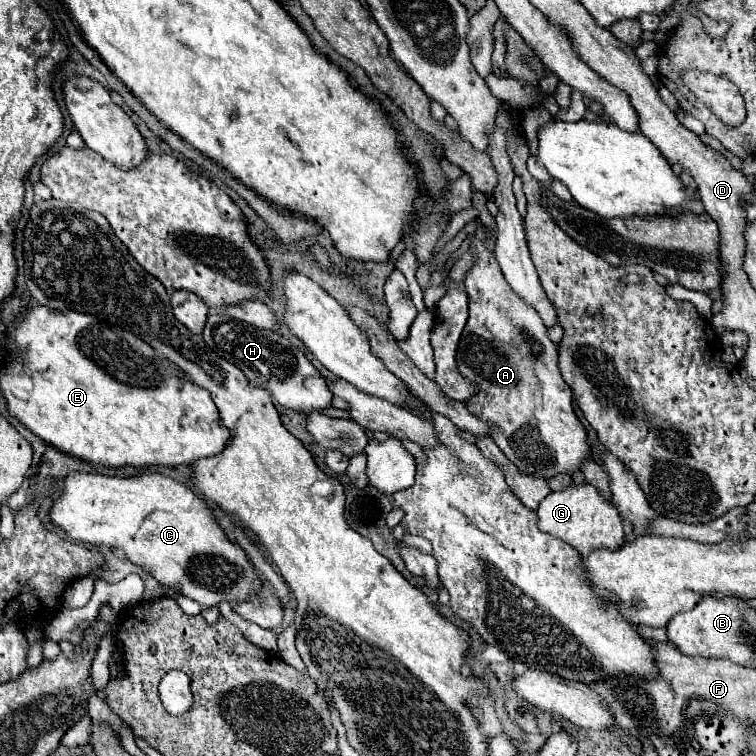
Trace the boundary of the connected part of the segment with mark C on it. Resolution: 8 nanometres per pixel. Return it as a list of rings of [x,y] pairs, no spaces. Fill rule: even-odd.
[[[69,472],[69,476],[63,480],[59,496],[53,500],[49,520],[67,532],[67,536],[75,542],[111,548],[115,554],[151,574],[159,584],[179,590],[183,596],[199,602],[203,608],[217,606],[221,600],[237,602],[241,598],[249,598],[261,586],[259,576],[251,568],[245,552],[237,544],[229,542],[225,532],[213,520],[207,504],[191,488],[157,472],[137,476]]]

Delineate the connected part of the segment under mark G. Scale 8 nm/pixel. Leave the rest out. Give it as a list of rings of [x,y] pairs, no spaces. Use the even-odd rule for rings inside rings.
[[[571,484],[565,490],[551,492],[539,502],[539,528],[547,534],[563,538],[569,542],[579,554],[589,554],[595,548],[609,548],[617,550],[625,542],[623,520],[615,504],[605,498],[593,484]]]

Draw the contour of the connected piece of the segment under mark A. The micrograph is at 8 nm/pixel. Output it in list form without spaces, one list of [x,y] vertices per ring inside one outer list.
[[[483,224],[477,226],[477,232],[467,236],[467,240],[471,242],[469,252],[477,254],[477,260],[465,272],[465,292],[469,294],[469,320],[461,334],[457,366],[481,390],[471,402],[467,402],[467,408],[477,418],[483,418],[483,422],[491,422],[493,426],[497,426],[491,438],[523,474],[541,478],[551,478],[561,472],[569,474],[573,470],[579,470],[581,460],[589,458],[591,454],[587,444],[587,432],[573,412],[571,388],[561,378],[557,366],[557,346],[549,340],[547,328],[543,326],[539,314],[535,314],[535,310],[523,298],[519,298],[519,294],[515,294],[503,278],[495,252],[485,244],[487,238],[489,232]]]

